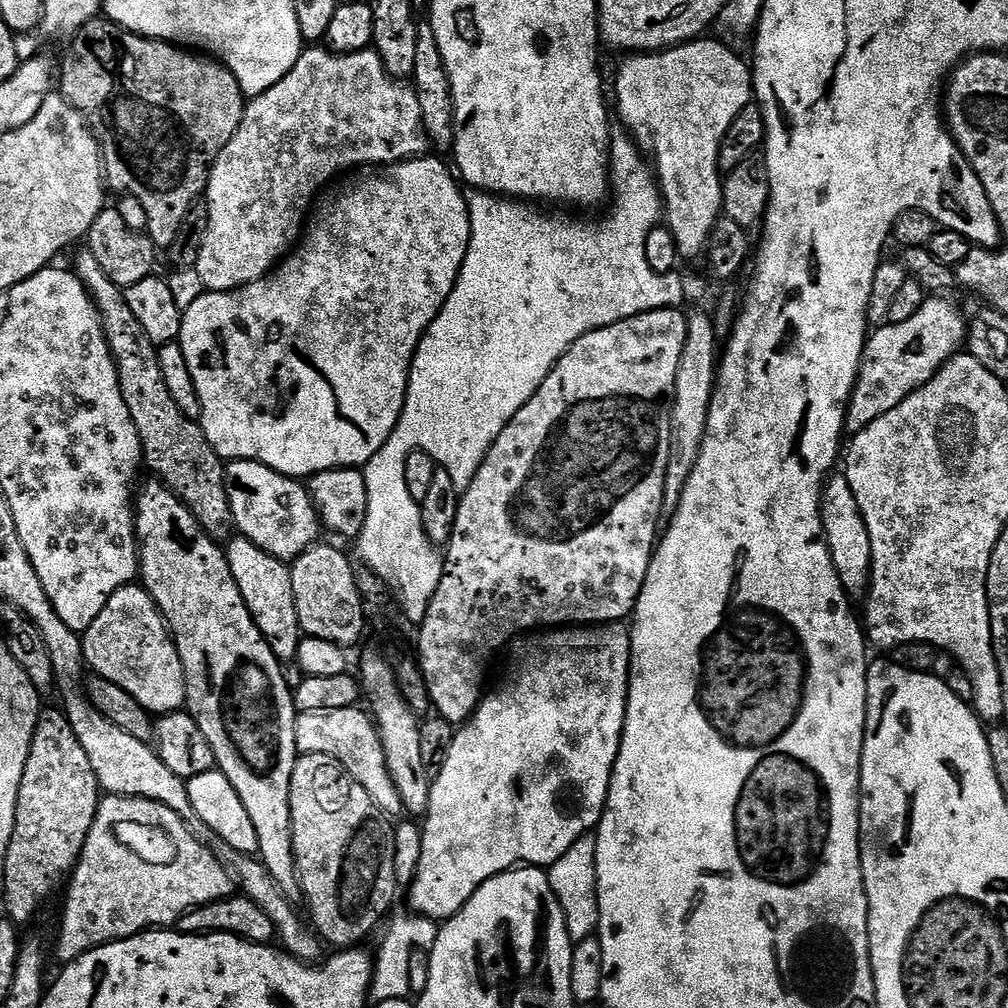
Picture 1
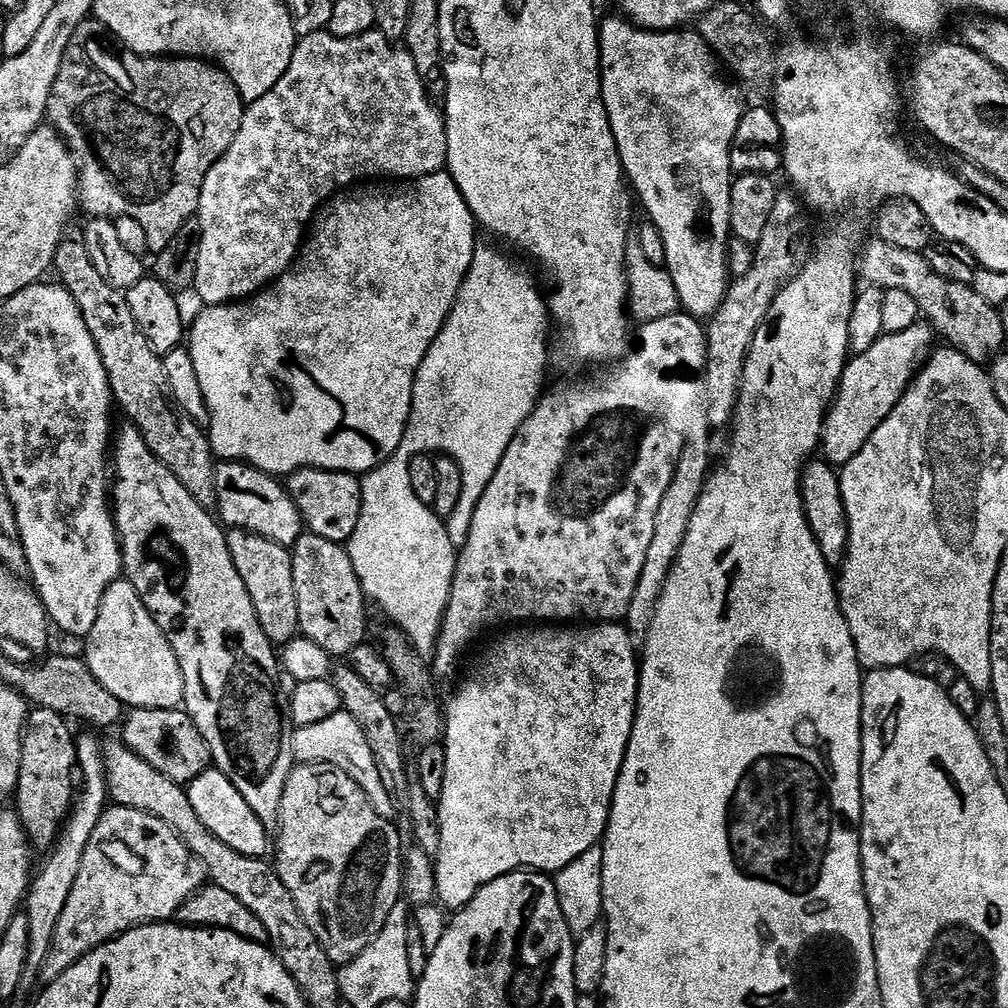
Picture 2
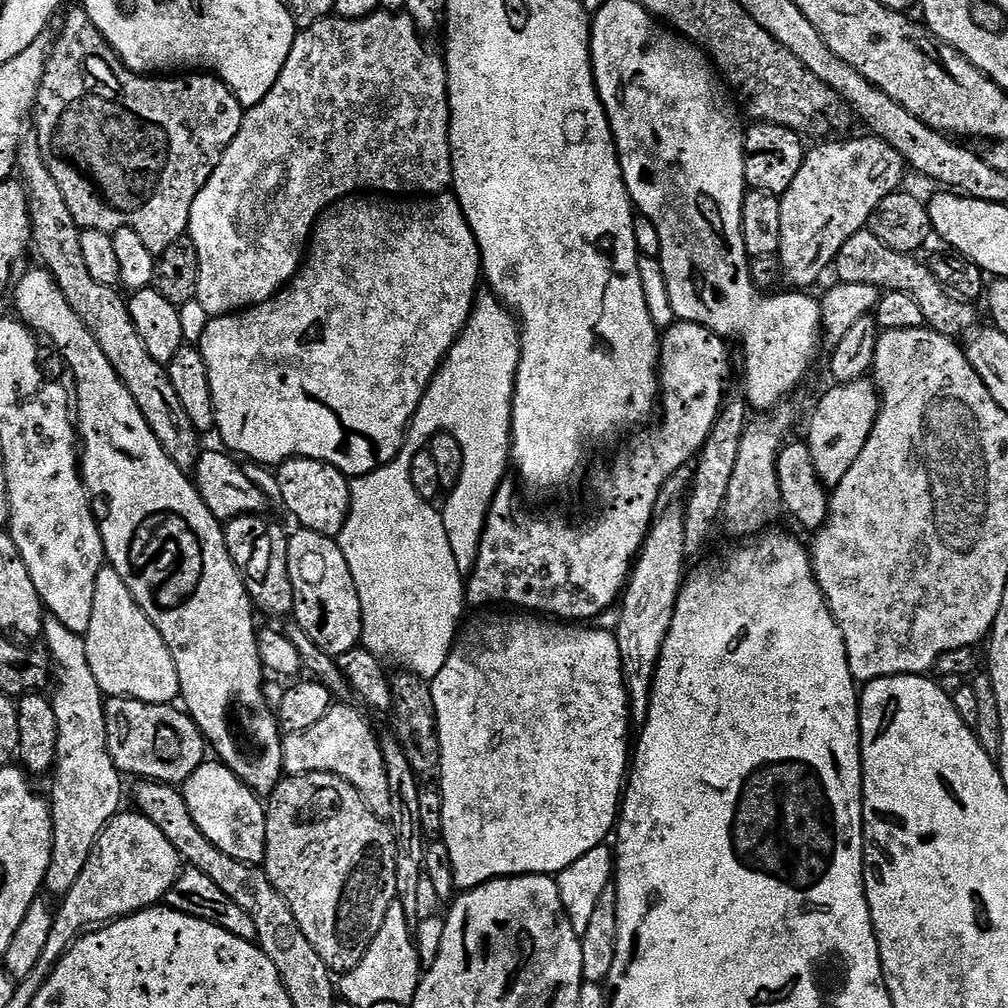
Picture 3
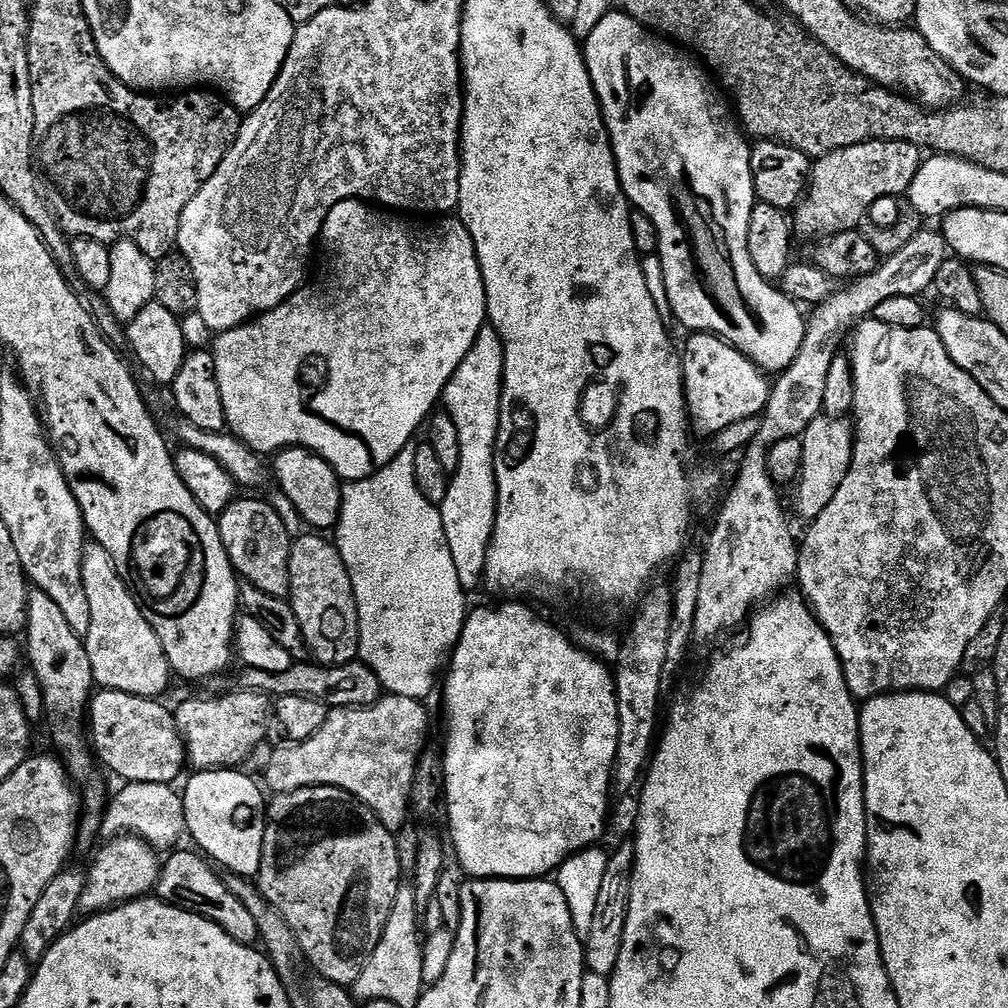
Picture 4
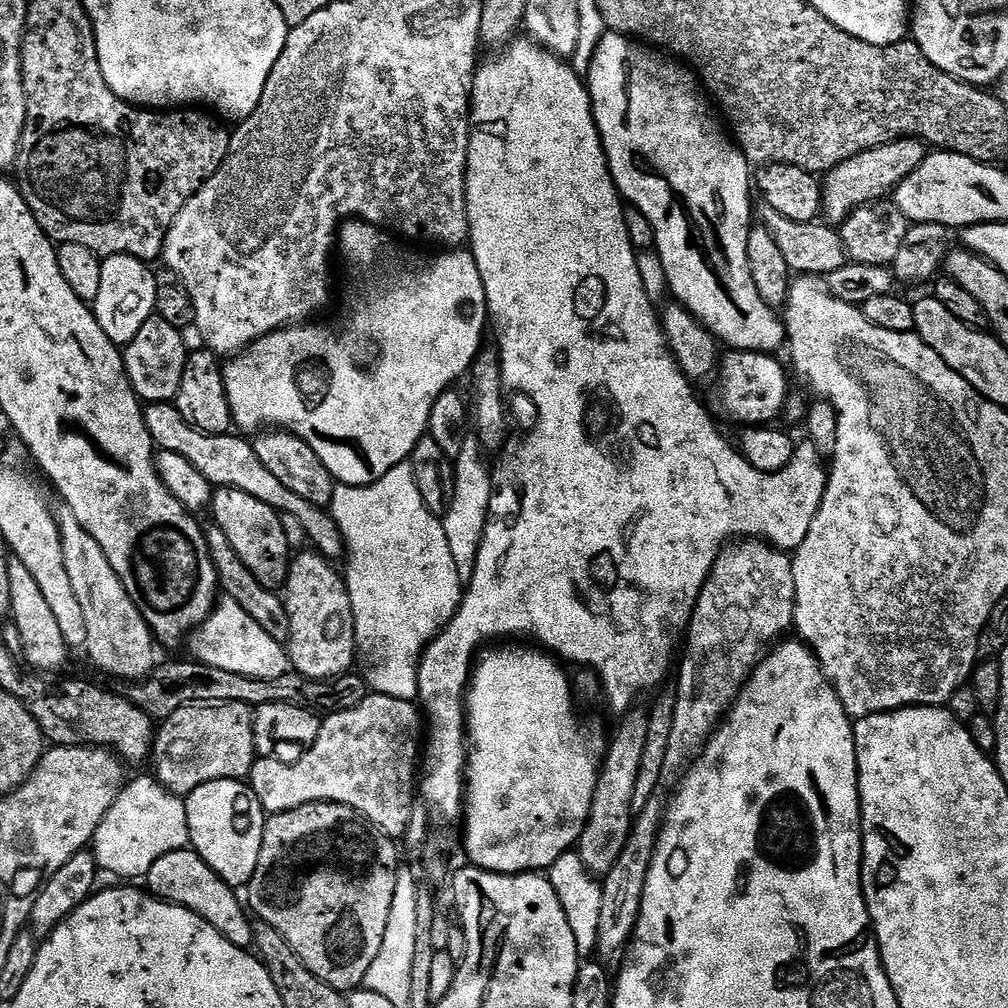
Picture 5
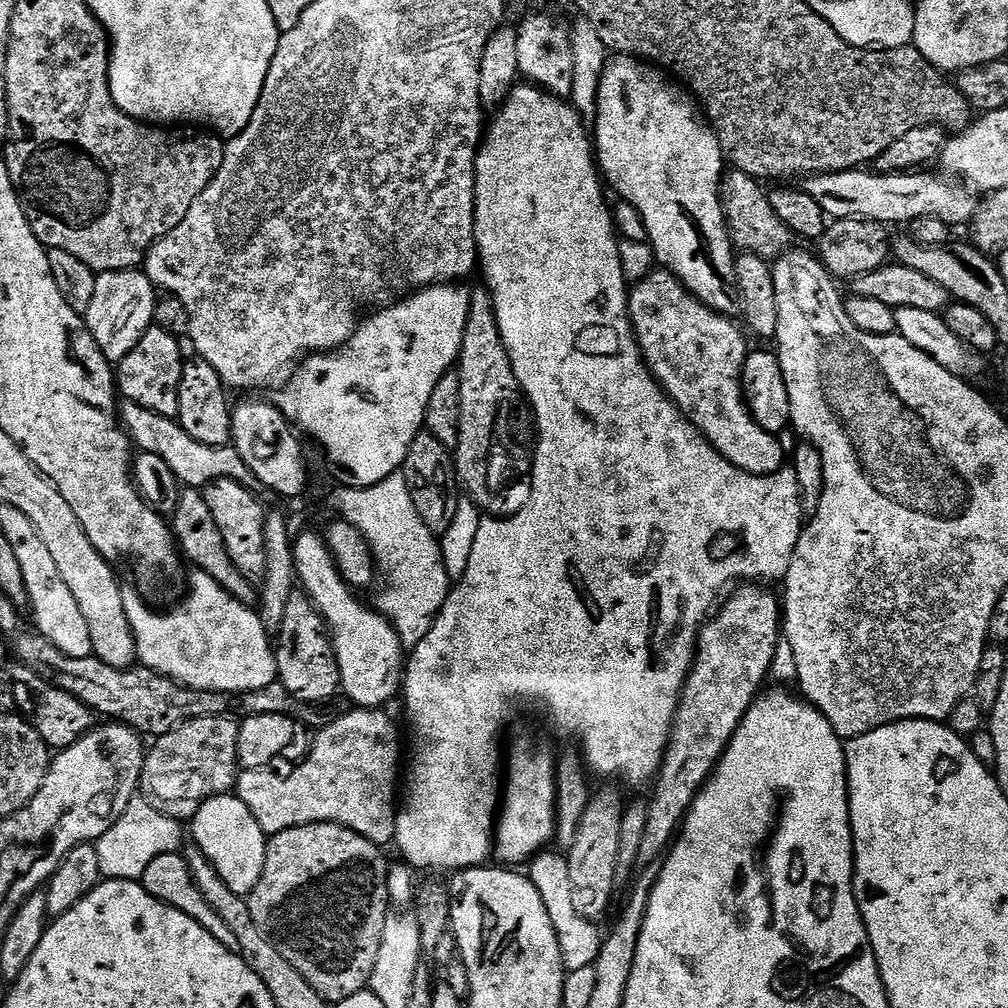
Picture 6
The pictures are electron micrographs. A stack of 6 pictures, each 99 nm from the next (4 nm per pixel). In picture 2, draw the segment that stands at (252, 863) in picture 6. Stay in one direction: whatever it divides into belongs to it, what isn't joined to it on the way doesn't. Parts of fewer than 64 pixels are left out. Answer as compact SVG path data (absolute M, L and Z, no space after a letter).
M219 770L203 772L197 780L187 785L187 789L190 806L194 806L194 814L198 814L198 818L202 818L207 828L215 836L222 838L222 842L226 842L230 850L238 850L238 854L261 858L269 855L269 829L264 827L258 814L254 814L254 810L246 806L246 798L242 798L242 794L234 790L234 782L230 782L226 774L222 774Z

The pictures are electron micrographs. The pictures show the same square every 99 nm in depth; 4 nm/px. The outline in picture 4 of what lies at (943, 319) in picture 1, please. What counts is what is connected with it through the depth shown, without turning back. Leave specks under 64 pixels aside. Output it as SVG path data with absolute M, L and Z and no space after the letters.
M822 414L808 424L802 439L804 457L799 477L794 484L796 512L804 522L811 522L818 514L822 514L822 510L826 510L826 506L830 506L830 498L834 498L838 486L842 486L842 478L846 478L846 470L850 468L852 461L854 428L847 419Z

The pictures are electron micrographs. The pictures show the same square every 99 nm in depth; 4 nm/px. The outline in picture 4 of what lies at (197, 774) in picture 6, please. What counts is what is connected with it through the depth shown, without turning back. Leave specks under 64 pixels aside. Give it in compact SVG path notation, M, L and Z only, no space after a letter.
M235 691L213 700L184 700L174 708L176 729L184 741L187 763L193 769L235 769L260 743L265 743L272 715L269 697L262 692Z

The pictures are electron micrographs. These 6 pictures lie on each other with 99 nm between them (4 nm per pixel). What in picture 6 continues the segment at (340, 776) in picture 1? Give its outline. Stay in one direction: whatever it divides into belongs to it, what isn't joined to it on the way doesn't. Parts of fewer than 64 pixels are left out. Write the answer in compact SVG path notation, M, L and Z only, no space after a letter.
M307 824L306 826L294 826L290 830L282 830L268 841L266 850L266 866L262 866L262 878L258 878L258 886L247 896L250 906L250 914L254 914L254 922L258 922L260 929L276 943L290 966L302 974L322 994L322 998L328 1001L329 1005L339 1006L346 998L354 998L354 994L365 991L368 988L370 978L374 974L374 962L378 962L378 946L382 946L382 930L386 926L386 918L390 914L390 897L388 895L388 874L390 863L384 857L385 849L379 844L362 838L354 830L350 830L341 824Z

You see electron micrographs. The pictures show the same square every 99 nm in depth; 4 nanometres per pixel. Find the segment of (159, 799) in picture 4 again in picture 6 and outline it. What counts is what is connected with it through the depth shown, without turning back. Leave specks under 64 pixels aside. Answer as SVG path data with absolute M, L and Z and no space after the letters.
M135 796L121 818L96 842L101 875L105 879L140 880L150 862L160 854L179 851L182 842L181 821L166 815L147 797Z

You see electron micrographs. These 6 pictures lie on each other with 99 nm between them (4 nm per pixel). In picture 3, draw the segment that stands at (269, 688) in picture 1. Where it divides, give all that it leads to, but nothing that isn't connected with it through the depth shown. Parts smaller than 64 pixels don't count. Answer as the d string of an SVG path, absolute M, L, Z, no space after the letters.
M43 266L35 267L32 269L29 267L15 281L15 315L23 320L33 332L37 334L43 334L45 332L48 335L49 342L60 351L61 358L68 363L68 368L72 371L72 380L76 383L76 392L74 388L74 416L78 421L78 440L82 445L80 474L84 477L85 488L88 489L93 497L101 496L102 499L108 500L108 513L102 516L100 520L100 533L102 534L104 555L107 563L122 578L122 582L126 582L126 590L130 590L134 602L138 602L138 606L146 614L146 618L150 618L150 622L158 630L158 634L162 634L162 642L166 642L166 646L174 658L174 666L178 670L178 682L180 683L179 699L181 701L184 700L185 705L183 704L183 707L186 709L188 715L191 716L193 722L200 728L200 733L202 733L205 741L210 745L211 751L213 748L220 755L217 756L219 763L225 764L251 792L256 793L261 798L267 798L280 785L281 779L285 775L285 733L280 731L280 721L277 713L273 709L272 712L268 709L268 700L264 697L264 676L266 677L266 669L264 663L260 661L260 637L258 635L258 627L256 628L256 620L252 617L254 605L252 599L248 597L248 591L244 585L244 577L240 575L240 570L237 568L234 558L230 558L230 550L226 546L226 538L224 537L224 529L221 521L216 520L214 514L210 514L206 502L201 498L200 491L196 489L195 483L190 479L189 473L185 469L179 468L166 454L166 450L162 450L158 438L154 438L154 430L150 430L146 418L142 418L142 410L138 410L138 402L134 402L134 394L130 394L130 390L126 390L122 378L118 378L114 366L110 366L110 358L106 358L106 354L102 354L102 346L98 346L94 334L90 334L90 330L86 330L82 318L78 318L78 314L70 306L70 302L66 302L62 290L58 290L56 279Z

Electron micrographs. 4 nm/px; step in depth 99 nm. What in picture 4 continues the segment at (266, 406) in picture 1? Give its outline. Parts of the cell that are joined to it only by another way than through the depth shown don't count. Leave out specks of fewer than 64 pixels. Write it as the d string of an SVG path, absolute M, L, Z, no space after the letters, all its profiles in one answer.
M362 200L338 202L338 206L334 206L334 210L326 214L326 222L322 226L318 241L318 260L320 256L320 268L324 271L324 277L317 284L301 286L292 297L274 310L263 312L247 324L221 332L211 341L210 351L214 358L214 370L218 378L218 390L222 394L227 427L253 452L276 454L286 448L306 448L322 457L341 481L366 479L413 443L412 435L419 428L421 431L422 425L441 403L444 387L448 385L450 378L454 378L458 366L462 366L462 358L470 354L478 334L486 327L486 286L474 240L470 238L470 230L466 230L459 218L441 219L444 221L433 228L415 228L399 218L404 219Z

